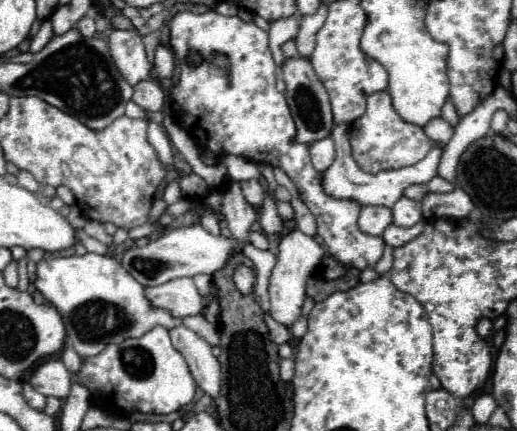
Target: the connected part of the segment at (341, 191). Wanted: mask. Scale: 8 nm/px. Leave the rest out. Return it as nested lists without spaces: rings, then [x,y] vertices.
[[[336,124],[330,138],[334,140],[334,146],[336,146],[336,158],[334,158],[332,166],[322,174],[322,188],[328,196],[332,196],[336,200],[354,200],[360,206],[388,206],[388,208],[392,208],[396,204],[396,200],[402,196],[404,188],[408,188],[412,184],[426,184],[436,176],[436,168],[438,168],[438,162],[442,156],[442,146],[436,144],[430,150],[430,154],[424,160],[420,160],[418,164],[398,168],[398,170],[382,170],[378,174],[370,174],[370,172],[364,172],[356,164],[356,160],[352,158],[346,124]]]

